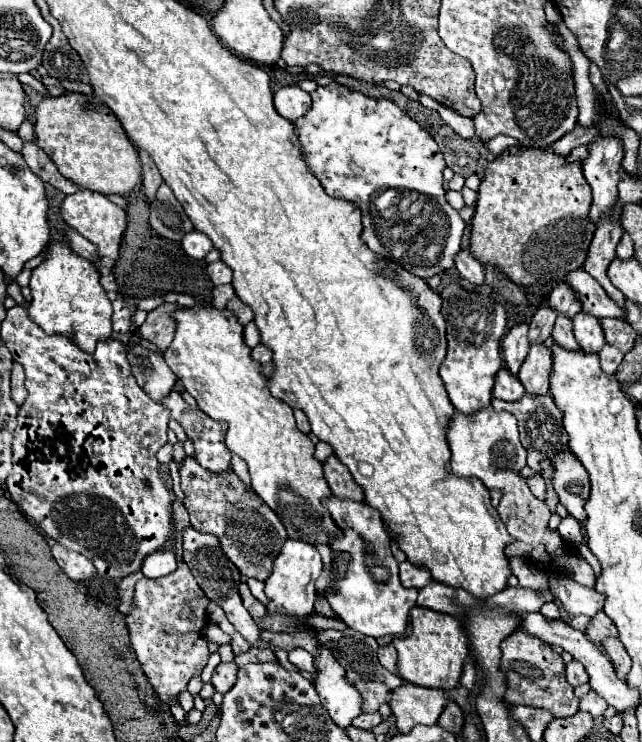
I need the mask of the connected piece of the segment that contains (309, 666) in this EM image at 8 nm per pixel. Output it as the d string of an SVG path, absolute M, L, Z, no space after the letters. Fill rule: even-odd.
M293 648L293 650L289 650L289 662L291 662L297 670L315 672L313 656L311 656L307 650L303 650L303 648Z

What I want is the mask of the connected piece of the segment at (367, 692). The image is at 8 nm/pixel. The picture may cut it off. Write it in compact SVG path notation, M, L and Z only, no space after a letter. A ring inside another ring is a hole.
M357 680L355 684L363 696L363 712L377 712L379 706L389 700L389 688L383 682Z

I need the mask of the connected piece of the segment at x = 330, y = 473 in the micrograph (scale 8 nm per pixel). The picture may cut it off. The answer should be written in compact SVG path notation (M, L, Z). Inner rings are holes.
M329 456L323 462L323 470L325 470L325 478L331 486L331 492L343 500L355 500L355 502L365 502L363 496L363 488L353 480L351 472L347 470L345 464L341 464L341 460L337 456Z

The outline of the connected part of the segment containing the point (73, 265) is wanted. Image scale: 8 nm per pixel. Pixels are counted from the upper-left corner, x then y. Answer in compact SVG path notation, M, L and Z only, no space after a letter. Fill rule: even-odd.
M57 228L57 240L49 242L45 248L45 260L33 268L31 274L31 294L33 300L29 304L29 316L47 332L47 334L69 334L71 340L93 352L99 340L111 336L111 300L107 292L99 284L99 270L83 256L71 250L71 242L67 240L65 230Z

